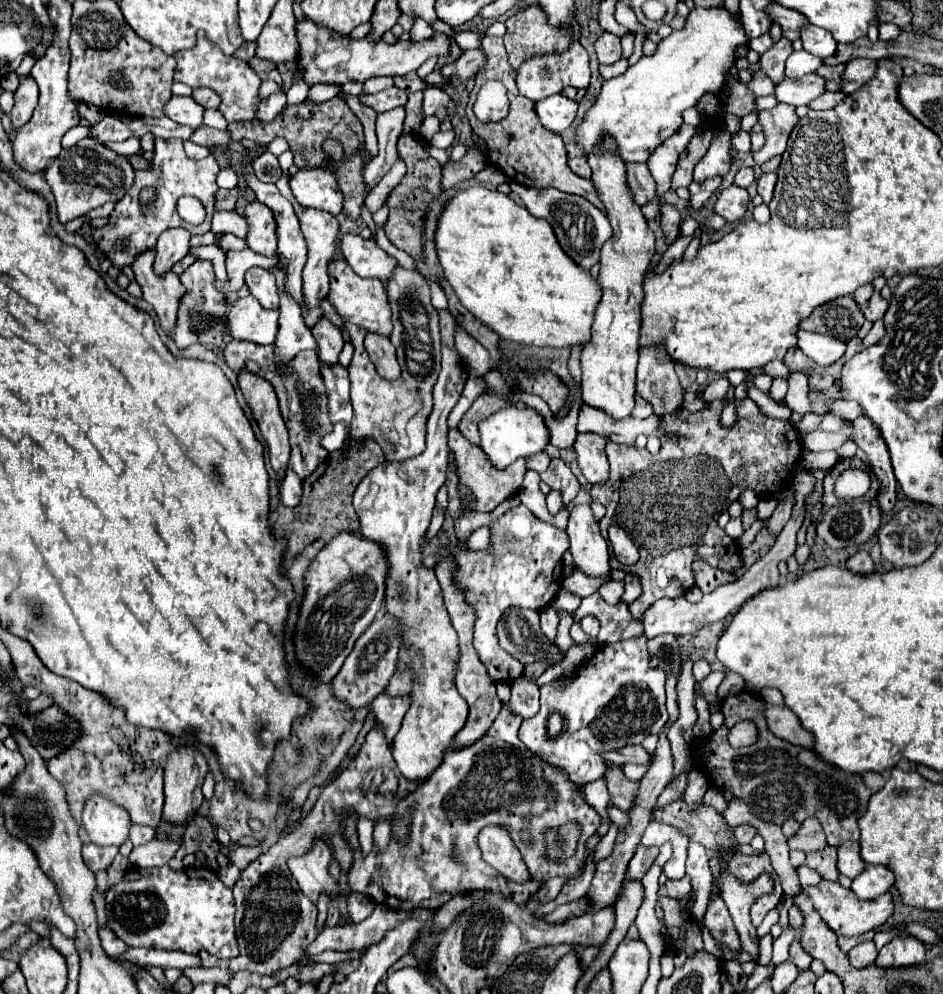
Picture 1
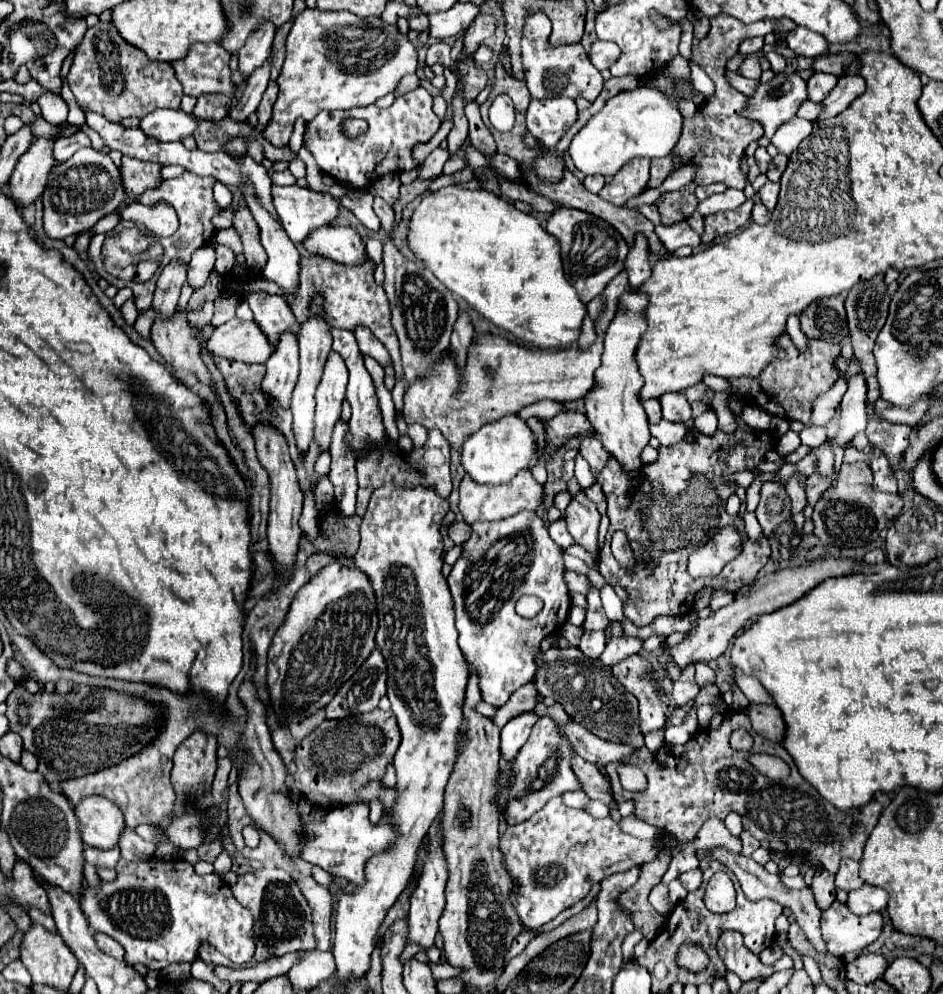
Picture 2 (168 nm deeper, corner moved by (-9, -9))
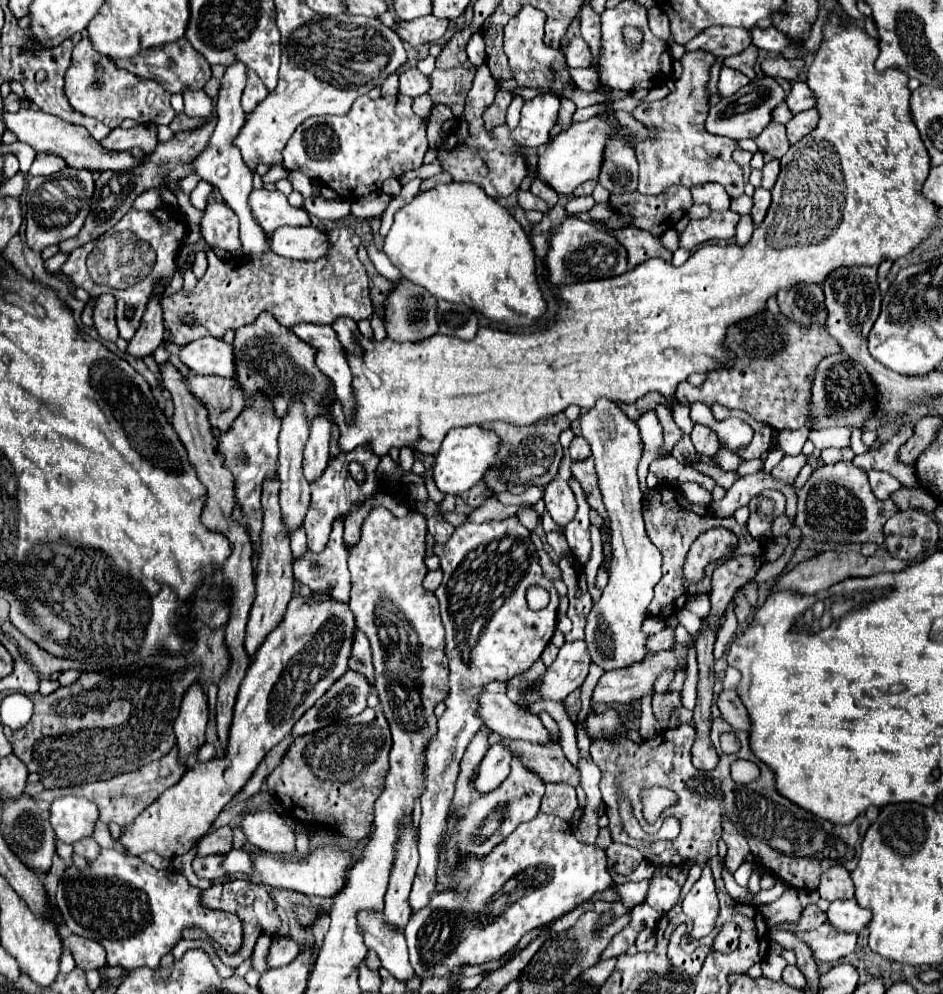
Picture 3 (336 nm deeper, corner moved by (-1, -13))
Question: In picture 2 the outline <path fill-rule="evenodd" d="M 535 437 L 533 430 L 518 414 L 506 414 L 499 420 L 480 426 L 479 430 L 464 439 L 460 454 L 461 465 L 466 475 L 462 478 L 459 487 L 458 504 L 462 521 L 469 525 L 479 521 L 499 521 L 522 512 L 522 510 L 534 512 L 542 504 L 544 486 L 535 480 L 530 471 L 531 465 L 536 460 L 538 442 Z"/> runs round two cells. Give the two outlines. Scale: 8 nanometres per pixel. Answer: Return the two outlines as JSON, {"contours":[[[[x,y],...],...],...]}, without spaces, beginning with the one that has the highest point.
{"contours":[[[[506,414],[499,420],[480,426],[479,430],[464,439],[463,449],[460,450],[461,465],[475,483],[511,483],[521,471],[530,469],[536,460],[538,442],[535,437],[533,430],[518,414]]],[[[530,469],[521,471],[514,480],[511,480],[511,483],[507,482],[500,485],[475,483],[473,478],[464,475],[459,487],[459,515],[462,517],[462,521],[472,525],[472,523],[479,521],[503,520],[503,518],[513,516],[522,510],[534,512],[544,500],[543,488],[544,486],[541,486],[532,476]]]]}

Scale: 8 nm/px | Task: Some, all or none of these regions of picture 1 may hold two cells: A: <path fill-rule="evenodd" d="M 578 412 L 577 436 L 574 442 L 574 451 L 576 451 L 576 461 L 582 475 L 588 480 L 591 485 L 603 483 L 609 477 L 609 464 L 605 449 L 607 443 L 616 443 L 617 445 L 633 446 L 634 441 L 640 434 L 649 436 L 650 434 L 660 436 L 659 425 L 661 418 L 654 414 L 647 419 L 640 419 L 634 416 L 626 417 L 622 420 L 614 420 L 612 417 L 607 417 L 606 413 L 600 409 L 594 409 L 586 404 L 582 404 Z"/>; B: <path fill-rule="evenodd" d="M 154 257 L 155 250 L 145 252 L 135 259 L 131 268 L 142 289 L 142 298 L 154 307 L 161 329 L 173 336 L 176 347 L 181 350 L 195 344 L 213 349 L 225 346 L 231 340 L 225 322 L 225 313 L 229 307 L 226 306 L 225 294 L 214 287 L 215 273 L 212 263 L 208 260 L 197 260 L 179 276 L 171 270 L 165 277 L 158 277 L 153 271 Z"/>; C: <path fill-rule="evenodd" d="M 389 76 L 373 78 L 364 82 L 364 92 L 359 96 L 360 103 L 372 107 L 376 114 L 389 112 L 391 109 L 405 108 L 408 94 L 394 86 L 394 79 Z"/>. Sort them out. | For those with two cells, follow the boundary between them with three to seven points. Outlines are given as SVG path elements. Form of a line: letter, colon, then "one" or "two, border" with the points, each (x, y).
A: two, border (577, 434), (594, 432), (604, 436), (609, 441)
B: two, border (179, 276), (186, 293), (180, 300), (173, 335)
C: two, border (393, 86), (379, 90), (365, 94)

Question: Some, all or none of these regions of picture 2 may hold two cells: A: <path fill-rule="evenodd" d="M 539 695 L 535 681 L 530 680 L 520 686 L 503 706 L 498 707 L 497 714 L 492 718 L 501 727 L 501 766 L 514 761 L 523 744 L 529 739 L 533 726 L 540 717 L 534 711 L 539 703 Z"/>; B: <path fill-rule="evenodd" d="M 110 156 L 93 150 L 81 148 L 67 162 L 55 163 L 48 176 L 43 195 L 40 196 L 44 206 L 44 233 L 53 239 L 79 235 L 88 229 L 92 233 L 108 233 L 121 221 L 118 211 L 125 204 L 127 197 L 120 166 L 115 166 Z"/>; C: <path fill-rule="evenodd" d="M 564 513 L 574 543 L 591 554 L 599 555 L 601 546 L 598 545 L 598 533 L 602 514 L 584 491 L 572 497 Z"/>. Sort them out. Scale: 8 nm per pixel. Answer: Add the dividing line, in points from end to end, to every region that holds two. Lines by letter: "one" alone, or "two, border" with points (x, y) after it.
A: two, border (533, 711), (526, 710), (514, 715), (502, 726), (502, 729)
B: two, border (117, 211), (112, 211), (101, 217), (92, 228)
C: one

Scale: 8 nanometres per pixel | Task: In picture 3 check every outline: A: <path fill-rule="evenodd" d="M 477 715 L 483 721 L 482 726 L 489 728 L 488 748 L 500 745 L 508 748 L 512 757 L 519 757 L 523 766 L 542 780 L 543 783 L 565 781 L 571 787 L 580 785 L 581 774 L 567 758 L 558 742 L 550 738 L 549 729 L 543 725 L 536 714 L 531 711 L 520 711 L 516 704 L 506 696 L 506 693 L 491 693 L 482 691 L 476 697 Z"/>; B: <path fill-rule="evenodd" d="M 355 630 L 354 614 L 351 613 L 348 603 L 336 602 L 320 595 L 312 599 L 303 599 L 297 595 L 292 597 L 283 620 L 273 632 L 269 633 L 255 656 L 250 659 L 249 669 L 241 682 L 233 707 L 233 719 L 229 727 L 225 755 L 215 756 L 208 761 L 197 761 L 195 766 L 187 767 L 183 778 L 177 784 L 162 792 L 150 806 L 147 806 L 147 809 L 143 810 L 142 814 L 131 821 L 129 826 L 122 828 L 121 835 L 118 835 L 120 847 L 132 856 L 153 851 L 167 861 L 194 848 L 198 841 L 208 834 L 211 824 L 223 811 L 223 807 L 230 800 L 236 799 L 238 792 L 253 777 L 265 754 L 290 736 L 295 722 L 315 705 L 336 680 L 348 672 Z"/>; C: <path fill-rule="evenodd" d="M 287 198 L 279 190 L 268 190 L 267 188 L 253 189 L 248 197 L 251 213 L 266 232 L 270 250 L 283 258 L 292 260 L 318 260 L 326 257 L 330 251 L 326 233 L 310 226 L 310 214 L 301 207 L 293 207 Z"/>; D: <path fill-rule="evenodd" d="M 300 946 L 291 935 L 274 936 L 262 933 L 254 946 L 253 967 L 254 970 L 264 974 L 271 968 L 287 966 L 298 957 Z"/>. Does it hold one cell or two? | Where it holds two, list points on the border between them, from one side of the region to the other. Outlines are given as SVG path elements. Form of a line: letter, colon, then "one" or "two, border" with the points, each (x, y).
A: two, border (490, 731), (492, 730), (513, 739), (524, 739), (538, 743), (552, 742)
B: one
C: two, border (309, 226), (280, 225), (272, 232), (266, 233)
D: two, border (273, 936), (266, 954), (266, 962), (270, 966)

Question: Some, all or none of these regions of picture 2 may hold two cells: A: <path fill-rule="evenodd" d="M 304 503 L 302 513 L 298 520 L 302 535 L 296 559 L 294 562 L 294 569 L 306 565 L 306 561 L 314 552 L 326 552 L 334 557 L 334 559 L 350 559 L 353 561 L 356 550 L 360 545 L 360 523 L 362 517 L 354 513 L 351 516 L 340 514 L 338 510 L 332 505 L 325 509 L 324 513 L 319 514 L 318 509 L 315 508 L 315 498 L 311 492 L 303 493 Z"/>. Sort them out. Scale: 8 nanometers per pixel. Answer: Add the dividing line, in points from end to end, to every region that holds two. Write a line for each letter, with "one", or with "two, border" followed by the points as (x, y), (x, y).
A: two, border (319, 514), (315, 537), (309, 539), (302, 533)

